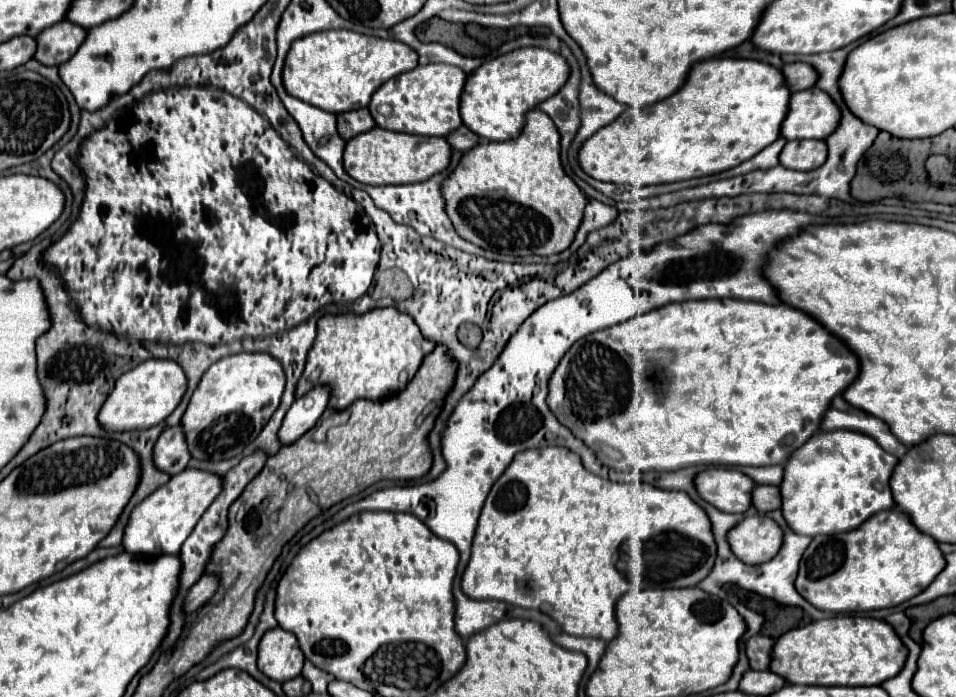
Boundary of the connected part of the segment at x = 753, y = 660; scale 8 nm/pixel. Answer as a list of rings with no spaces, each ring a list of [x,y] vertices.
[[[766,635],[750,637],[746,641],[746,655],[750,661],[750,669],[756,669],[756,671],[768,669],[772,647],[774,647],[774,639],[770,639]]]

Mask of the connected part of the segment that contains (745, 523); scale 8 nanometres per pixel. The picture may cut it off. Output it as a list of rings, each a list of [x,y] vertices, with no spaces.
[[[750,515],[728,531],[728,545],[742,563],[758,565],[770,561],[778,553],[782,531],[774,519],[766,515]]]

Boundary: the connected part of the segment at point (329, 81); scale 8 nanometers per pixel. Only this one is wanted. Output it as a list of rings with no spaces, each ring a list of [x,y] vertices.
[[[348,29],[322,31],[300,37],[292,43],[282,69],[284,89],[318,109],[338,115],[342,107],[368,107],[372,91],[384,81],[418,65],[418,55],[396,39],[380,39]]]

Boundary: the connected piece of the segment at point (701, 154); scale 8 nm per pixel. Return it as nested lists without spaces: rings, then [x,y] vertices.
[[[714,57],[690,67],[684,85],[670,97],[644,107],[626,107],[610,125],[598,129],[578,149],[576,159],[586,175],[616,185],[658,185],[686,181],[692,177],[714,175],[740,165],[780,137],[780,123],[788,111],[790,91],[782,73],[760,61]]]

